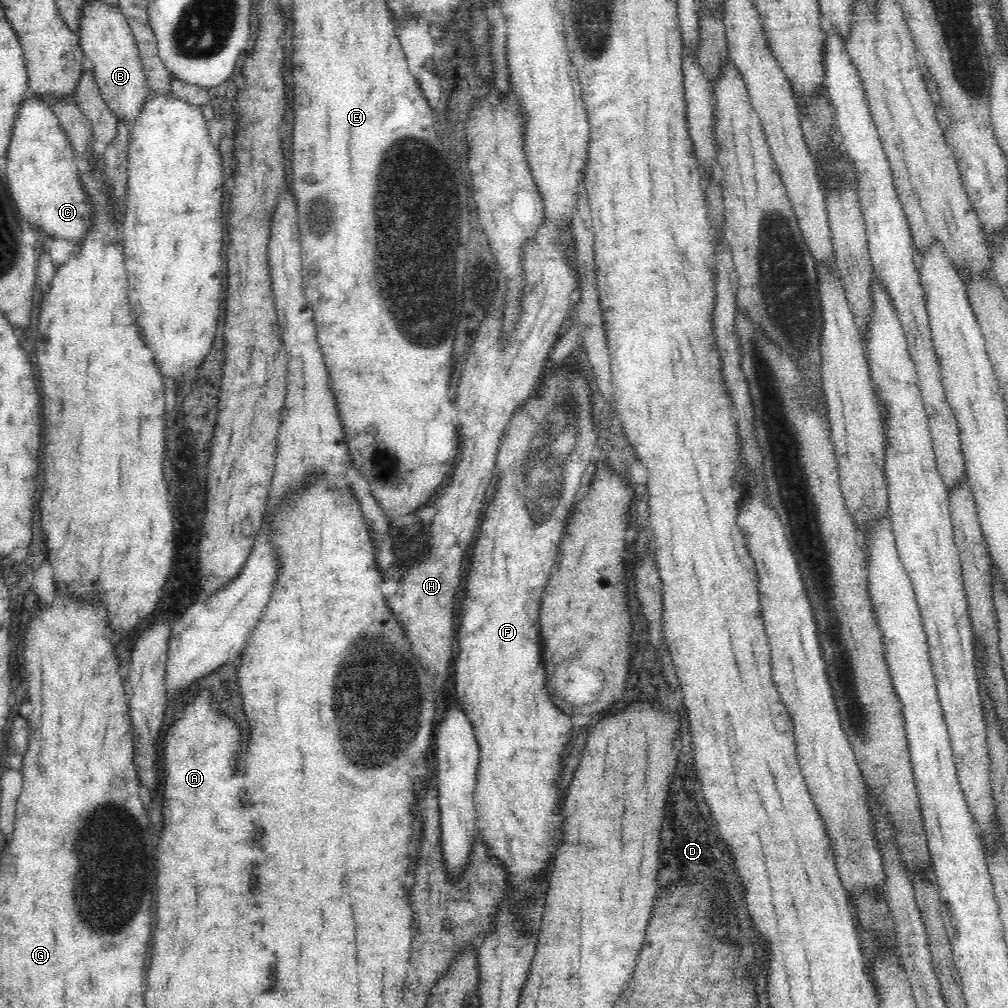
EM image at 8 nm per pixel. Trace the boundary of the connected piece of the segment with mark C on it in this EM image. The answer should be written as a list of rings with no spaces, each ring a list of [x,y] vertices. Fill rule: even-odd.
[[[36,94],[22,99],[10,127],[10,140],[5,158],[7,184],[12,190],[12,198],[20,210],[20,216],[25,220],[24,227],[28,227],[38,234],[43,233],[49,237],[59,237],[75,243],[82,236],[86,236],[86,230],[90,228],[91,208],[84,188],[80,186],[80,179],[78,179],[81,167],[74,149],[60,126],[58,117],[54,114],[48,101]]]

